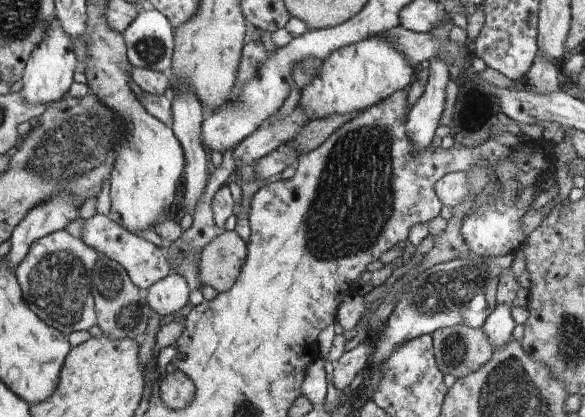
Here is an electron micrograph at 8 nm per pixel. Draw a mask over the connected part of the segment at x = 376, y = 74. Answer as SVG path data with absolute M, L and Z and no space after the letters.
M370 37L338 48L323 60L316 78L302 89L299 105L308 121L313 118L320 120L328 115L356 115L388 99L395 92L405 90L411 85L412 78L414 69L406 60L405 53L384 37Z

